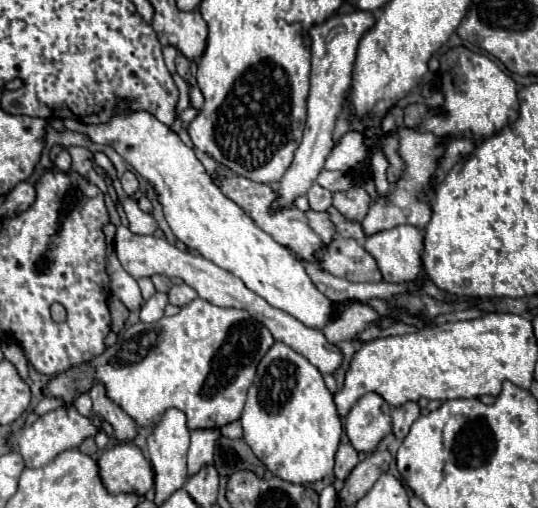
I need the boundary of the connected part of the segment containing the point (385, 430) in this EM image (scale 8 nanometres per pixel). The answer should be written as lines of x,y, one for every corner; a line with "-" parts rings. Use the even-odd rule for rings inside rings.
367,393
351,407
345,419
345,433
357,453
373,453
379,441
391,433
389,413
391,407
377,393

